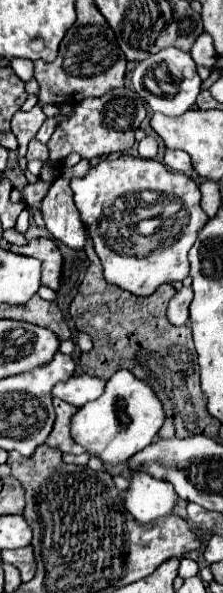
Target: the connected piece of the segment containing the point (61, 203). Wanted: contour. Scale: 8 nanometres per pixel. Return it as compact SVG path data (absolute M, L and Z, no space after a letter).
M57 177L53 187L41 205L43 219L47 223L47 231L67 245L73 251L83 251L87 243L85 227L79 219L79 211L73 203L73 191L69 187L69 179Z

